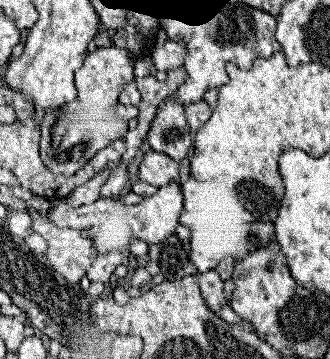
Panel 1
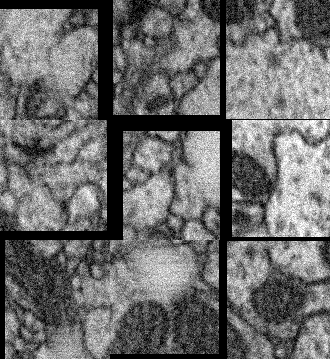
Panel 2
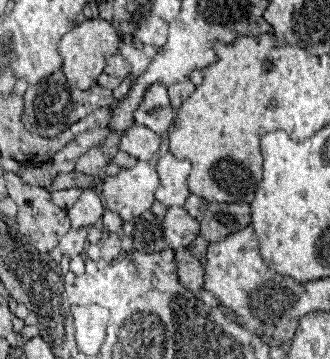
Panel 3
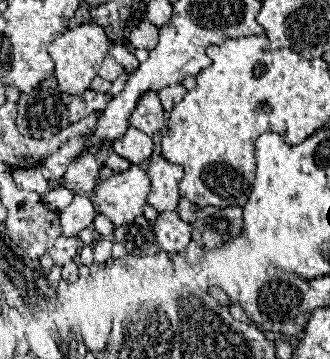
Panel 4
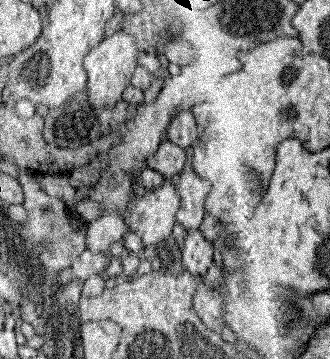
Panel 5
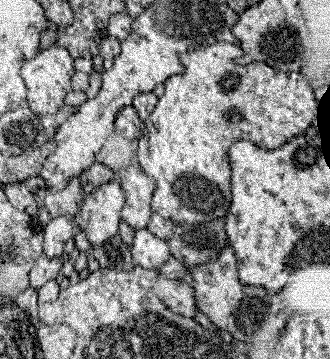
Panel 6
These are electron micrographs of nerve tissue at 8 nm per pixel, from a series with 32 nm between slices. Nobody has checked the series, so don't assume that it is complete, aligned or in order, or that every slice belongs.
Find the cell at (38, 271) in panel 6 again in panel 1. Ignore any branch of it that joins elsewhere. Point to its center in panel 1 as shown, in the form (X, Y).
(103, 269)

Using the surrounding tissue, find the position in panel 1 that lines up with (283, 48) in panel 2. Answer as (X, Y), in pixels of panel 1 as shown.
(291, 72)

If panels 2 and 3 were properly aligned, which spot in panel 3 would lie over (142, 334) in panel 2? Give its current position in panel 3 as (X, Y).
(142, 343)

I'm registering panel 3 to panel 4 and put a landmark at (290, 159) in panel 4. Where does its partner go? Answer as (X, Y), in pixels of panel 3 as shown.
(298, 156)

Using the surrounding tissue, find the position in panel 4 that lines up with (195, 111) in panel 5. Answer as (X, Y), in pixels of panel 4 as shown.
(161, 96)

